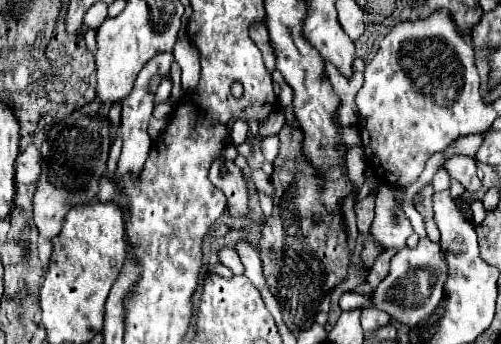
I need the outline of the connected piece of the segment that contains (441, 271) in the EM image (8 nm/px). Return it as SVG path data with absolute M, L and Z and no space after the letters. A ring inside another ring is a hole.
M421 238L417 248L399 250L393 260L389 274L381 280L381 284L371 292L371 304L379 310L385 310L393 320L405 326L417 326L419 320L429 318L443 298L443 282L447 276L447 266L441 258L439 244L429 238Z

